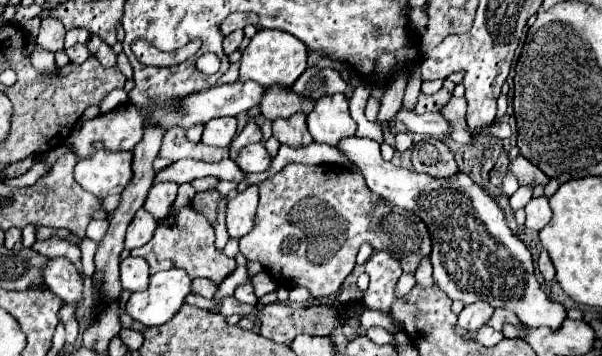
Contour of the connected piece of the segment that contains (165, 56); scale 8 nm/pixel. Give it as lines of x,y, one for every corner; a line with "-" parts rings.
136,39
132,43
132,51
136,55
136,59
144,65
156,65
156,67
170,67
170,65
178,65
182,61
186,61
186,55
194,55
198,51
200,43
198,41
192,41
190,45
184,45
176,51
170,51
170,53
164,53
164,51
158,51
154,45
150,45
146,39

